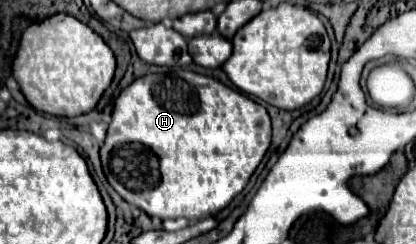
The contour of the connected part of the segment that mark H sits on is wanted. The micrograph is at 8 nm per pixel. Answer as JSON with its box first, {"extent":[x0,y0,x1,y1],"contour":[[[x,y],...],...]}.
{"extent":[100,70,272,220],"contour":[[[174,70],[174,72],[162,72],[162,74],[146,74],[138,80],[134,80],[128,88],[124,88],[120,92],[120,96],[114,102],[114,112],[112,112],[112,122],[108,128],[108,136],[106,142],[100,148],[100,158],[102,158],[102,168],[104,174],[108,178],[108,182],[114,186],[114,190],[128,202],[138,206],[140,210],[144,210],[148,216],[158,216],[162,220],[166,218],[188,218],[188,220],[200,220],[206,214],[216,214],[220,210],[224,210],[234,196],[238,196],[244,186],[248,184],[250,176],[254,174],[254,170],[258,168],[258,164],[262,162],[268,146],[270,146],[270,134],[272,134],[272,126],[270,126],[270,116],[266,112],[264,106],[260,106],[258,102],[254,102],[252,98],[248,98],[246,94],[224,86],[222,82],[204,76],[204,74],[196,74],[190,70]]]}

